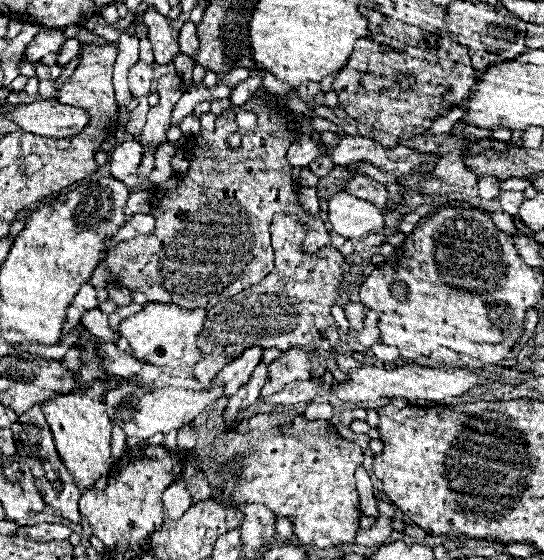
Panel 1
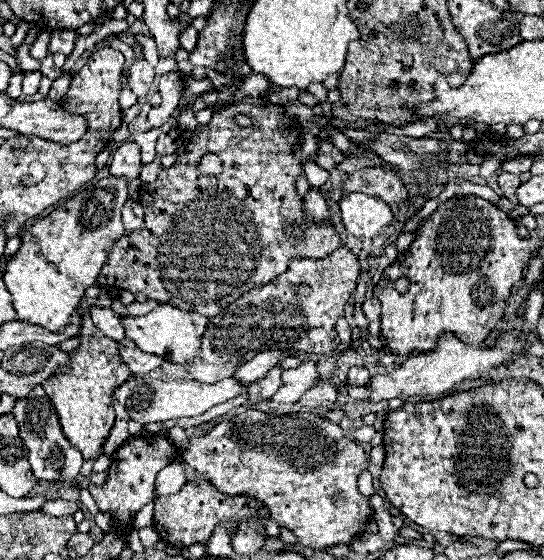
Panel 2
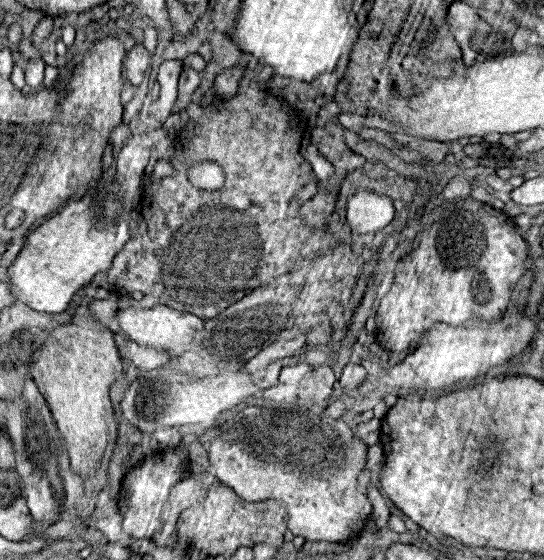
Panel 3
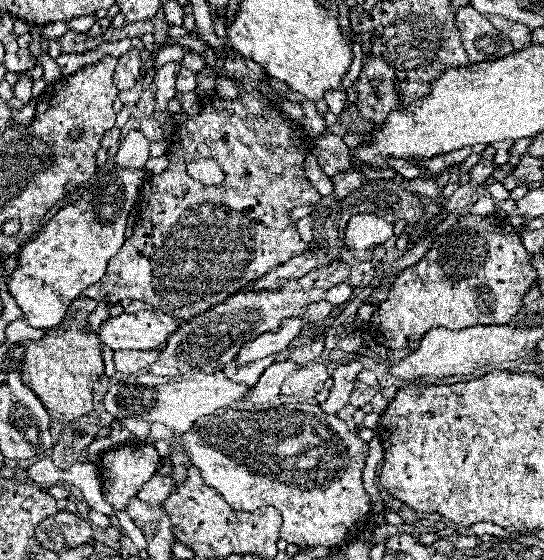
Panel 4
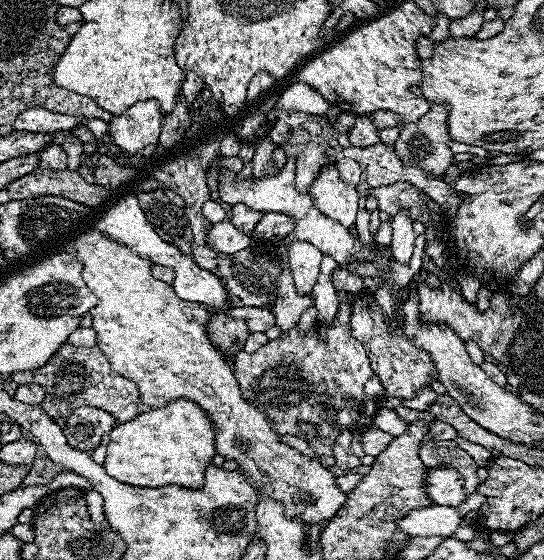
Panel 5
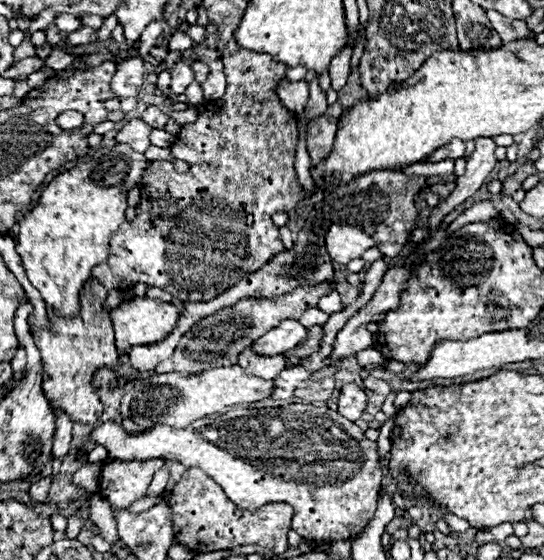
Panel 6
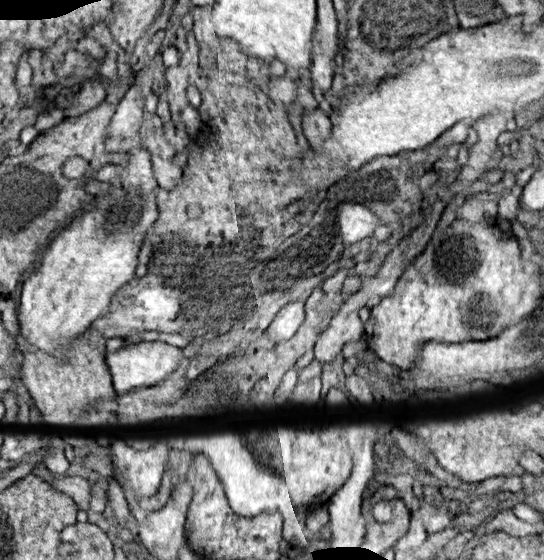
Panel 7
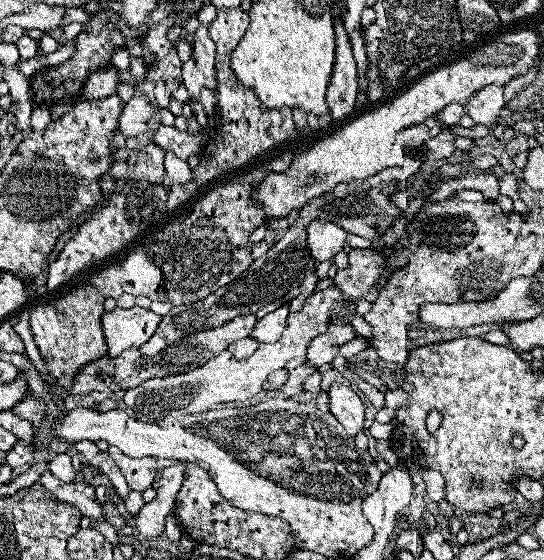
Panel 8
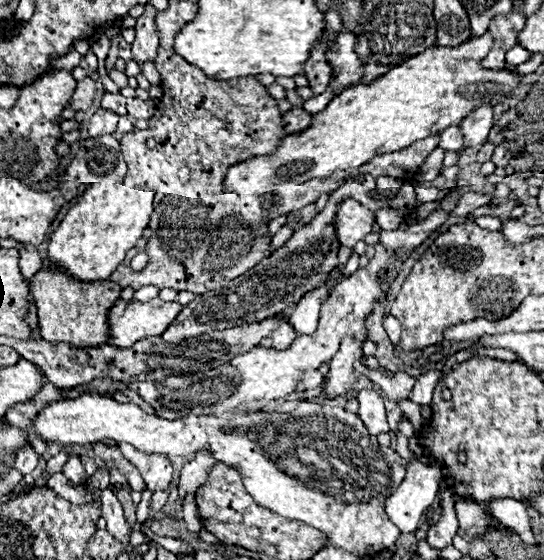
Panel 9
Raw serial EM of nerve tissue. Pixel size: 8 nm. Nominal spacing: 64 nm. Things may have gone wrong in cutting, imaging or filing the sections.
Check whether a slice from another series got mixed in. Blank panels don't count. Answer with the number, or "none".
5

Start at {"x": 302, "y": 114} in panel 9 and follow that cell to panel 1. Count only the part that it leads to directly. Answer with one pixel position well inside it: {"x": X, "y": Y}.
{"x": 321, "y": 167}

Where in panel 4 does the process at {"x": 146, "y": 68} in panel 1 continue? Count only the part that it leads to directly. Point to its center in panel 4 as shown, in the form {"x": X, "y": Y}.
{"x": 128, "y": 73}

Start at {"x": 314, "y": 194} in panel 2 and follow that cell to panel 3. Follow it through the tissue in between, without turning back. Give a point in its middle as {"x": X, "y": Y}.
{"x": 314, "y": 208}

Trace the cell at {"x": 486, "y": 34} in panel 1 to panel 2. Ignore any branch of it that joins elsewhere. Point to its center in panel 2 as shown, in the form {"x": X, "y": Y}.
{"x": 489, "y": 31}

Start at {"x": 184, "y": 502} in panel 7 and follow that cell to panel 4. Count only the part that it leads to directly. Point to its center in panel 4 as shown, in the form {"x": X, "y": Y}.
{"x": 152, "y": 520}

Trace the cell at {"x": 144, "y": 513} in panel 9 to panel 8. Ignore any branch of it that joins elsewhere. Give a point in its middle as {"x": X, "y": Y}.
{"x": 134, "y": 504}

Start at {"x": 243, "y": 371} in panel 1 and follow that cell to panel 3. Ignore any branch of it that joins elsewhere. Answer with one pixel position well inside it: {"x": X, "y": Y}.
{"x": 283, "y": 350}

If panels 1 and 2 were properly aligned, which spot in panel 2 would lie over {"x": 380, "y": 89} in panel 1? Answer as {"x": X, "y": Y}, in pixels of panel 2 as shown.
{"x": 379, "y": 89}

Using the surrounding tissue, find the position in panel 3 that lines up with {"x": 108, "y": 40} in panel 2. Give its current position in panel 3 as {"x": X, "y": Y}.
{"x": 108, "y": 28}

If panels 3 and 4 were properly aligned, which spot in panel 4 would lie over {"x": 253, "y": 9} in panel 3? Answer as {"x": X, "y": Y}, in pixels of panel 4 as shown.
{"x": 255, "y": 18}

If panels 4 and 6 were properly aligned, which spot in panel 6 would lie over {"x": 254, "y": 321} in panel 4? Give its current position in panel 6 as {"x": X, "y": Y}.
{"x": 260, "y": 323}

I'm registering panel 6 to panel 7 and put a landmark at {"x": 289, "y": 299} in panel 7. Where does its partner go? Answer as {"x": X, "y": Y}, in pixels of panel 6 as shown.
{"x": 282, "y": 312}

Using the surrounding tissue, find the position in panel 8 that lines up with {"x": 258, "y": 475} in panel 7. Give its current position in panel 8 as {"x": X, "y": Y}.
{"x": 253, "y": 482}

